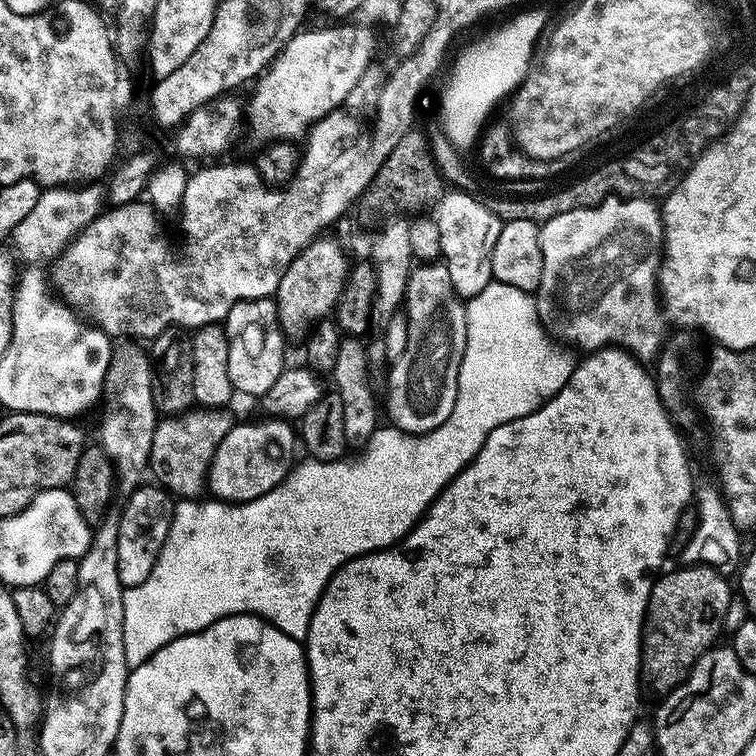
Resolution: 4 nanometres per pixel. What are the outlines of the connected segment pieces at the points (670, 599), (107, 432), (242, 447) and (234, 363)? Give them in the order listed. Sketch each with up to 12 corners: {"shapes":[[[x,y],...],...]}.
{"shapes":[[[705,564],[653,579],[640,679],[664,698],[725,631],[734,597]],[[113,347],[99,447],[121,497],[141,487],[158,423],[154,369]],[[287,419],[233,423],[206,477],[216,500],[277,488],[297,459]],[[275,299],[239,300],[222,327],[233,389],[261,398],[286,363]]]}

